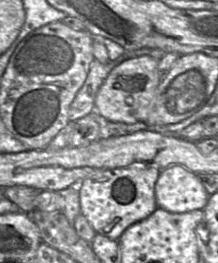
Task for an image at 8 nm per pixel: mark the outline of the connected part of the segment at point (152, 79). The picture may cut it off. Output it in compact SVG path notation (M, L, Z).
M150 55L126 59L111 70L98 90L95 99L95 112L113 123L135 124L143 122L147 125L148 115L154 108L156 90L163 75L158 63Z

